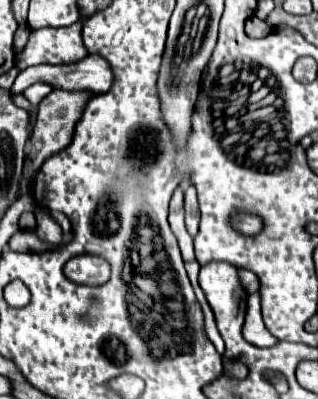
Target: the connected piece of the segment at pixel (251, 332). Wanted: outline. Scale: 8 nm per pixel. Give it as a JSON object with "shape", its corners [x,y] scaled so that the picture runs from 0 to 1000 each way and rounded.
{"shape":[[[792,734],[780,744],[780,784],[774,784],[774,810],[767,810],[767,850],[792,865],[811,870],[855,870],[874,860],[874,850],[830,820],[824,784],[818,784],[818,734]]]}

